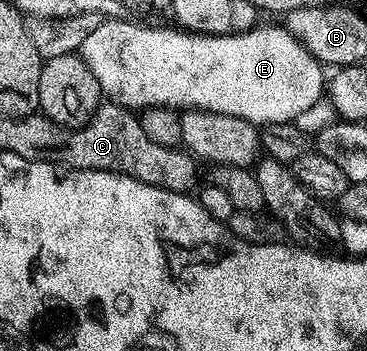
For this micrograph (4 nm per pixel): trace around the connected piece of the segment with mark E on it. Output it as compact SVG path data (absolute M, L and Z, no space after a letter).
M101 21L98 29L82 41L79 54L90 65L90 73L98 77L98 85L105 96L110 97L111 102L119 103L121 107L129 109L143 109L146 107L175 107L177 109L195 109L198 111L213 111L214 113L226 113L230 117L242 117L246 121L257 125L270 123L291 124L296 118L307 116L310 105L314 105L325 94L324 71L325 68L309 53L306 48L293 37L291 30L284 27L261 27L255 25L248 31L229 35L204 35L193 34L185 29L172 27L143 27L137 21Z

